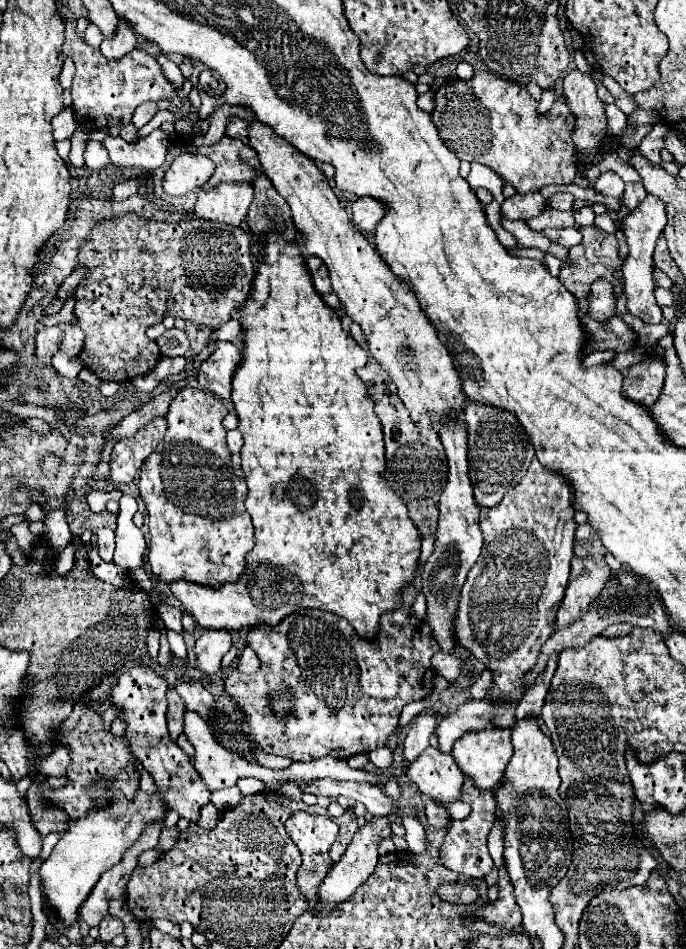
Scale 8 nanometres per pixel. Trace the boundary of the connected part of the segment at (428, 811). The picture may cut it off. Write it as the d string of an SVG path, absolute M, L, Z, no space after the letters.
M427 804L425 806L425 816L431 826L435 828L445 828L449 824L451 817L445 808L439 808L437 804Z

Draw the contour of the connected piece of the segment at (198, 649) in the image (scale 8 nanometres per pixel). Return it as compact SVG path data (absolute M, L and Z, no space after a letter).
M205 630L197 640L197 646L189 650L189 662L203 674L217 674L221 660L231 648L231 632L227 630Z

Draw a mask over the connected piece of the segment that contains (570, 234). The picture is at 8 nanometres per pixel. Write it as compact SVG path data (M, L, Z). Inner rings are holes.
M573 226L573 228L547 228L547 230L543 230L545 232L545 236L551 240L551 242L557 242L557 244L561 244L561 246L565 246L565 248L571 248L571 246L575 246L575 244L579 244L579 240L581 240L581 234L579 234L579 230Z

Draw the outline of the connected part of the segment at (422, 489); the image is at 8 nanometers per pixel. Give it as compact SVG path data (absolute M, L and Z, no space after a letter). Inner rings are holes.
M369 360L365 368L357 370L359 378L365 382L369 396L375 402L375 414L379 416L383 424L383 434L385 434L385 458L387 458L387 468L385 468L385 478L389 480L391 490L407 504L411 520L415 522L419 536L427 538L437 532L437 520L439 520L439 496L443 492L443 484L447 482L447 458L445 458L445 448L439 440L437 430L433 430L429 416L423 416L421 422L415 426L413 420L409 418L407 408L397 396L397 388L383 372L383 368L377 364L377 360Z

